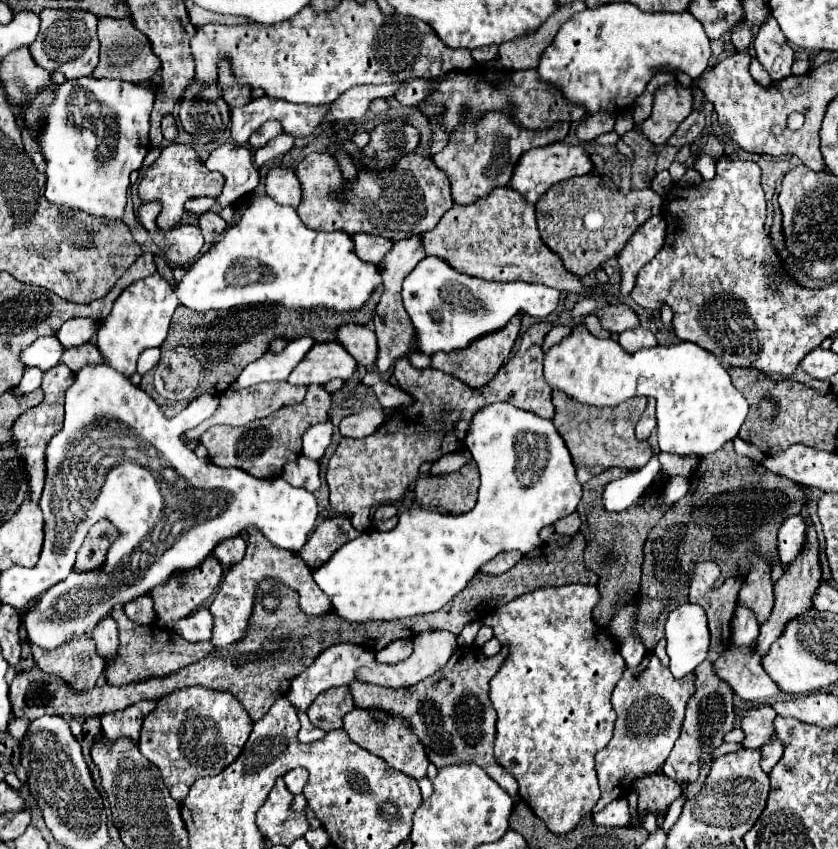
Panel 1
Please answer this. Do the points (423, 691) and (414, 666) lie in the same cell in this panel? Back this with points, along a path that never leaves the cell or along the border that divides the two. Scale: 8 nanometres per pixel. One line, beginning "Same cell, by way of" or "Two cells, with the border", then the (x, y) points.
Two cells, with the border (362, 682), (392, 690), (413, 686), (429, 678), (432, 674), (438, 672), (440, 668), (443, 668), (452, 657), (452, 654), (455, 654), (457, 646)

